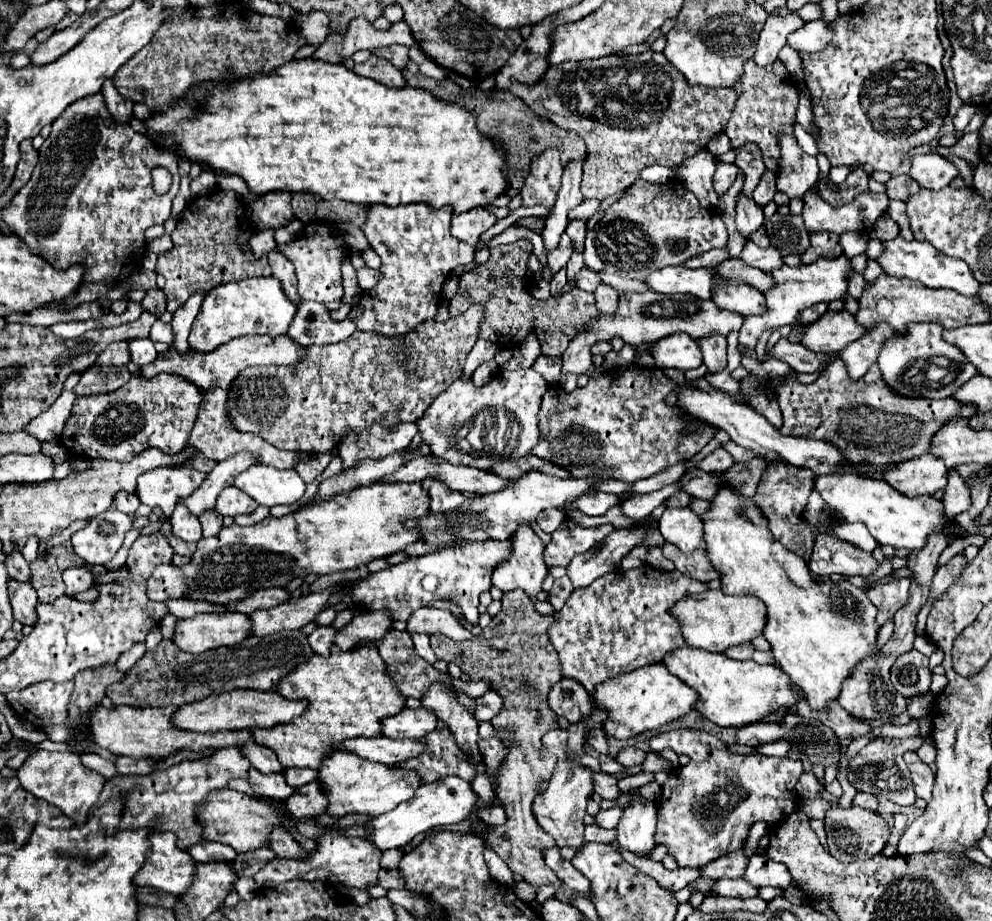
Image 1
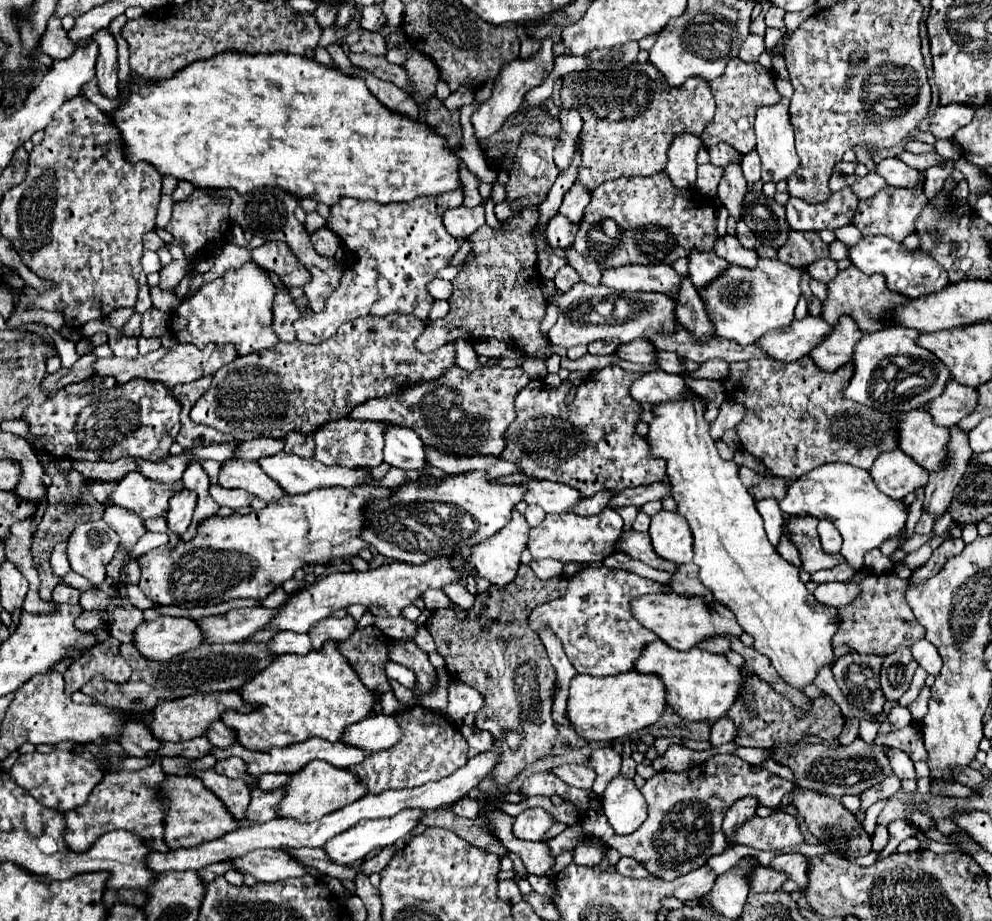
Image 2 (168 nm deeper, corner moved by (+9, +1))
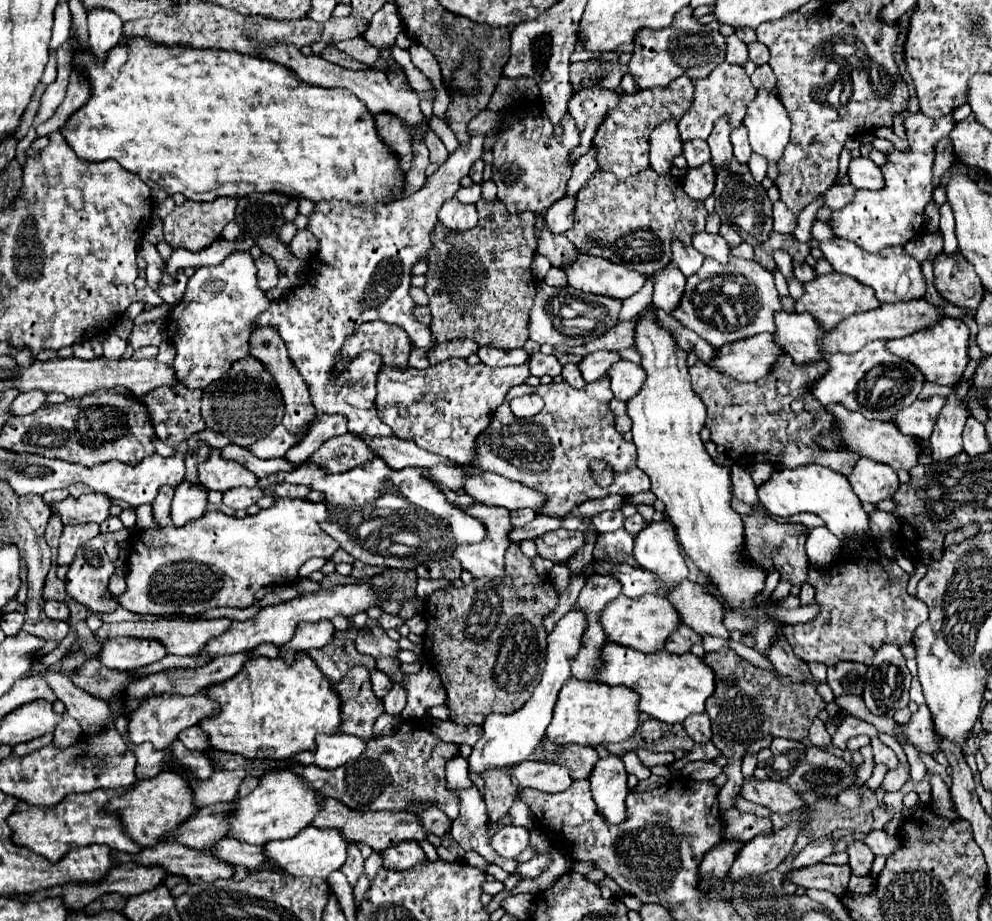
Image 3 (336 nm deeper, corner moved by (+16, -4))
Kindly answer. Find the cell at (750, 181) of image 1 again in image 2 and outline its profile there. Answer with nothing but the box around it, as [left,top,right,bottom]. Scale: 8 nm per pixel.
[709,142,743,166]

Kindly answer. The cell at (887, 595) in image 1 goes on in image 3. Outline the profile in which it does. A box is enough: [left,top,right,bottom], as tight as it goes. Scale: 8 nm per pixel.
[782,539,928,667]

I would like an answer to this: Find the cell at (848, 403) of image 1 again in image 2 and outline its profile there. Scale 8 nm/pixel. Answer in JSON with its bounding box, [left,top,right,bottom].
[723,356,899,480]

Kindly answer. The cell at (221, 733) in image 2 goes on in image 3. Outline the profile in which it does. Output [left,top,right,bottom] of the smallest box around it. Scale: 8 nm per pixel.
[178,725,208,751]

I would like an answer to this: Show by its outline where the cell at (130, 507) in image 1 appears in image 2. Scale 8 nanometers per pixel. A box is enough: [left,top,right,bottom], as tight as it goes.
[89,482,113,502]

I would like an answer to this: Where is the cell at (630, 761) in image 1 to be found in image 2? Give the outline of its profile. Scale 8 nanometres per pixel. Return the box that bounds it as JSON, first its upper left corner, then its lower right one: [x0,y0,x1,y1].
[591,746,621,796]

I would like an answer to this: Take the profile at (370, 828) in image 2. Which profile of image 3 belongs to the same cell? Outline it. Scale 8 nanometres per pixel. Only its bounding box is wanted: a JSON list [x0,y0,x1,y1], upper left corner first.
[262,827,346,879]

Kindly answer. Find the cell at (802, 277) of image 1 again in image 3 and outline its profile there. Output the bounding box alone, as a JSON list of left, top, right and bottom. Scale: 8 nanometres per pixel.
[672,257,782,347]

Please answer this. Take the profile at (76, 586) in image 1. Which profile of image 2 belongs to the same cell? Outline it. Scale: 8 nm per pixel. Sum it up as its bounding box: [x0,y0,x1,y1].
[53,582,81,604]

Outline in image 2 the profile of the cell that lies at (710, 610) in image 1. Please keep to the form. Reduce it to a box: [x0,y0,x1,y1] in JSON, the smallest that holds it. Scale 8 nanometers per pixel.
[631,594,743,650]

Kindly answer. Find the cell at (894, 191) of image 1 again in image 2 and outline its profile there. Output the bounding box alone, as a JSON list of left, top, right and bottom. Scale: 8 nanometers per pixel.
[851,172,887,198]

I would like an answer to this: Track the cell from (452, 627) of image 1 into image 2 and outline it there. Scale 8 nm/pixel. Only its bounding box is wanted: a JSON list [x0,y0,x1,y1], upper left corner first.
[375,616,417,640]

